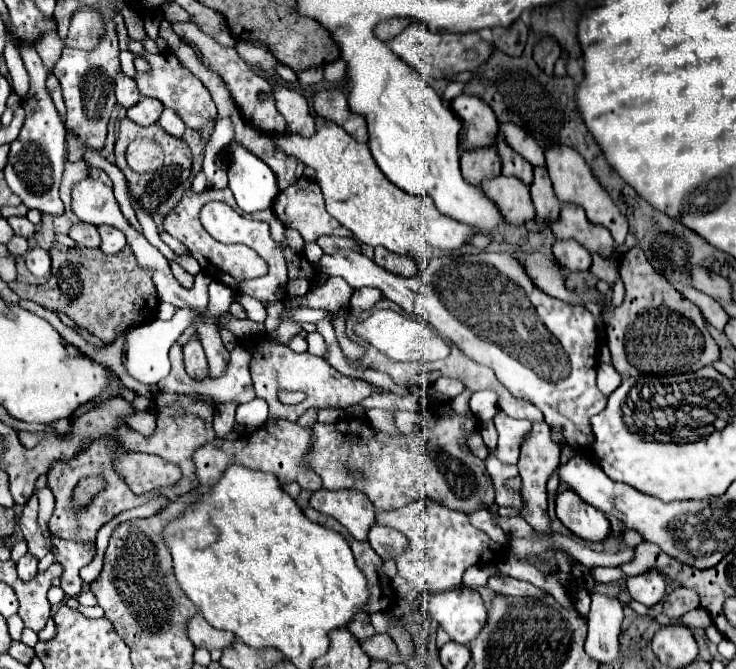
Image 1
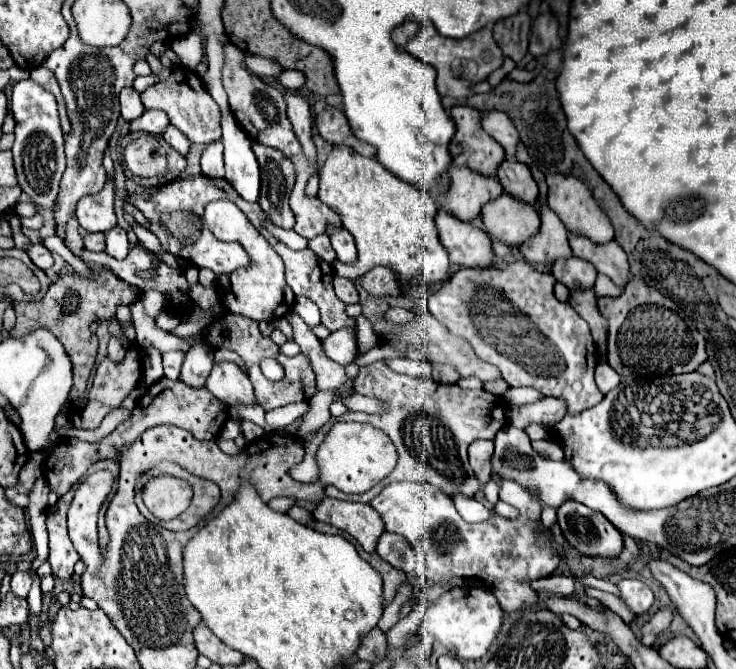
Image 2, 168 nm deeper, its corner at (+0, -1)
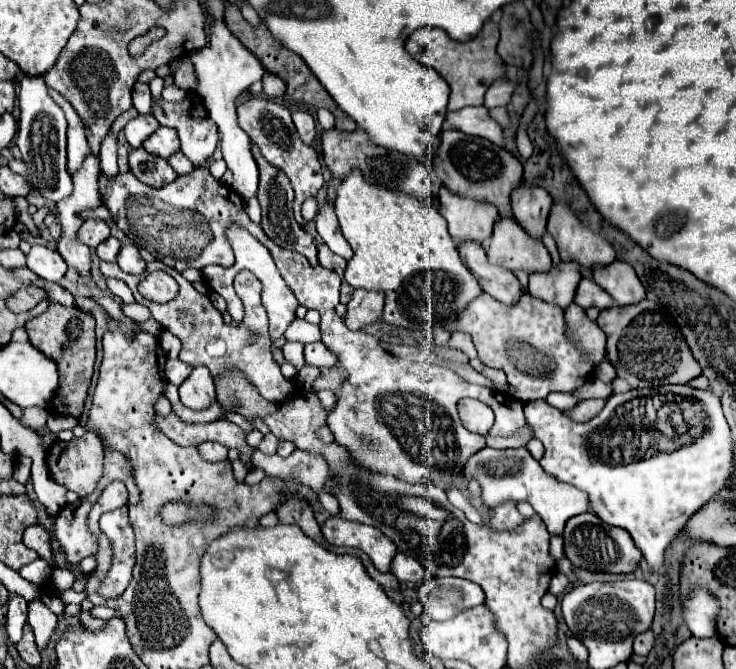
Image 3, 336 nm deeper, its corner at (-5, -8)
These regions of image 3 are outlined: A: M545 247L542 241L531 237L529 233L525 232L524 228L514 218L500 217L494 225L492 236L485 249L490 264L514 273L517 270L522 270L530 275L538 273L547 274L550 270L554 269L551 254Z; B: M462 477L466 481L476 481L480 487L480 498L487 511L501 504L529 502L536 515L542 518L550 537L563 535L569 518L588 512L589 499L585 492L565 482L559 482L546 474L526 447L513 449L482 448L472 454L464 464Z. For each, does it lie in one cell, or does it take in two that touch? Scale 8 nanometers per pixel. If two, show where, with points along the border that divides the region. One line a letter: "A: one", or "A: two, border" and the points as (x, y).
A: one
B: one

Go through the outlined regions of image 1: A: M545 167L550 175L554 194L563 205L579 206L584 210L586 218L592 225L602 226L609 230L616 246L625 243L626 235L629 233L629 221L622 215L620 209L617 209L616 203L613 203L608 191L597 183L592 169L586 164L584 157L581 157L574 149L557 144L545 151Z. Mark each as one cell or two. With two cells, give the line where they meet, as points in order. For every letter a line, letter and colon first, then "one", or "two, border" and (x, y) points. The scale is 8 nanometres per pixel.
A: one

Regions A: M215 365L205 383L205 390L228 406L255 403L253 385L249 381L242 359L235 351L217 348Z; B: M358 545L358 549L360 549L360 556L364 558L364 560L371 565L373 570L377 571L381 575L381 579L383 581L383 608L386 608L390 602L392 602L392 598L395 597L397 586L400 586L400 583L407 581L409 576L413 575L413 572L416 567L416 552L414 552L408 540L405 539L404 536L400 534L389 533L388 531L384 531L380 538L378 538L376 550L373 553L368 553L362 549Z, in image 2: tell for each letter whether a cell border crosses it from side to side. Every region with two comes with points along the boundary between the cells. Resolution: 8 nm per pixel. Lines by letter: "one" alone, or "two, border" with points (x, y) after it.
A: two, border (215, 363), (228, 360), (235, 362), (244, 370)
B: two, border (375, 552), (392, 565), (408, 576)

